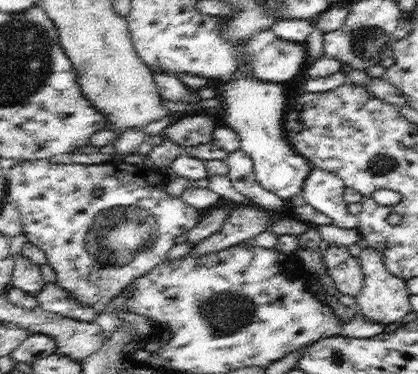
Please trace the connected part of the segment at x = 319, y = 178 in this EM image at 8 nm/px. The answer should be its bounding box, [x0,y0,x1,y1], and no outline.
[303,167,360,228]

